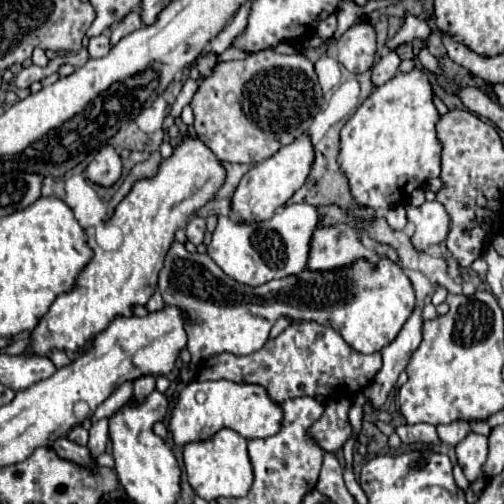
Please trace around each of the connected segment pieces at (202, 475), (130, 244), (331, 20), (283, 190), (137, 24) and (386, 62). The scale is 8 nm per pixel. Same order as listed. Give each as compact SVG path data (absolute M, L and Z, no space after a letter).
M224 427L206 441L190 441L184 445L184 465L188 483L206 501L218 497L244 497L252 487L252 465L248 459L248 441L236 431Z
M184 137L180 141L180 145L174 149L174 155L166 161L160 163L160 169L156 173L154 179L142 179L138 181L132 191L124 197L124 201L116 207L112 219L108 223L116 225L122 229L124 233L124 243L118 251L104 251L98 247L98 243L94 241L94 229L88 229L88 245L92 245L94 257L92 261L84 267L84 271L78 275L74 287L62 295L58 295L58 299L52 303L50 311L40 319L38 327L32 333L32 353L36 355L48 355L50 349L70 349L70 351L80 351L84 347L84 343L92 341L94 335L98 335L100 331L104 331L108 327L108 323L116 317L130 317L132 315L132 307L134 305L146 305L148 299L152 297L152 293L156 291L156 281L158 281L158 271L162 269L164 263L164 255L168 253L172 241L174 241L174 233L178 227L184 227L186 221L192 217L192 213L196 209L200 209L204 203L208 203L210 199L214 199L214 193L220 189L224 181L224 169L218 163L216 155L200 141L200 139L190 139Z
M330 15L328 19L324 19L324 21L318 23L316 35L318 35L318 37L332 37L334 29L336 29L336 15Z
M308 133L300 135L290 145L284 145L278 153L274 153L272 157L268 157L260 165L252 167L240 179L236 193L234 193L234 199L232 199L232 211L238 213L246 223L270 219L274 215L274 211L278 207L282 207L304 185L304 181L312 169L314 157L316 157L314 145L312 145L312 139Z
M134 9L134 11L124 19L124 21L120 21L120 23L116 25L116 29L112 29L112 35L110 35L112 45L116 45L116 41L120 41L120 39L126 37L128 33L140 29L142 25L144 25L144 23L140 21L140 9Z
M390 51L386 57L382 57L374 67L372 67L372 85L380 87L386 81L390 81L400 65L400 57L396 55L396 51Z

